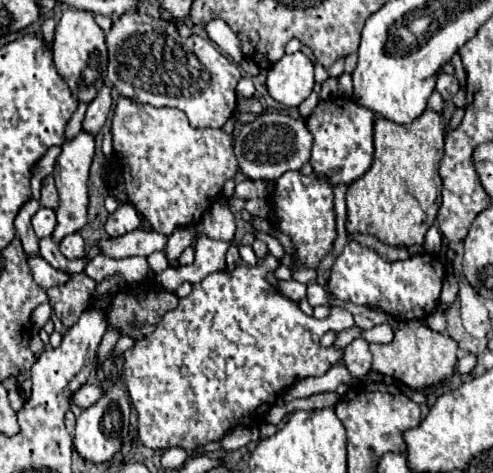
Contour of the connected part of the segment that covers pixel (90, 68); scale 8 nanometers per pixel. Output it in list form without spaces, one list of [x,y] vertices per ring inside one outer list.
[[[68,9],[62,13],[58,25],[56,25],[56,35],[52,43],[52,55],[54,55],[54,65],[72,89],[72,95],[80,103],[90,103],[100,87],[104,85],[104,75],[106,75],[106,65],[108,65],[108,51],[106,51],[106,39],[104,31],[96,25],[94,15],[90,11],[78,11],[78,9]]]

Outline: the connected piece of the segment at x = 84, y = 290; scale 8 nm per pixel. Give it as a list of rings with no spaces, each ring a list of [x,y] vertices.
[[[76,273],[62,287],[46,289],[50,297],[50,305],[64,327],[72,327],[80,319],[80,315],[92,305],[94,289],[96,289],[96,281],[86,277],[84,273]]]

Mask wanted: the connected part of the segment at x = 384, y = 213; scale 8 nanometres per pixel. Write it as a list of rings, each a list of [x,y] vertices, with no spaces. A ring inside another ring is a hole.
[[[426,109],[410,125],[398,125],[384,117],[374,125],[374,163],[346,193],[346,231],[370,233],[386,245],[410,247],[422,245],[426,231],[432,227],[438,207],[442,179],[438,165],[444,155],[444,119]]]

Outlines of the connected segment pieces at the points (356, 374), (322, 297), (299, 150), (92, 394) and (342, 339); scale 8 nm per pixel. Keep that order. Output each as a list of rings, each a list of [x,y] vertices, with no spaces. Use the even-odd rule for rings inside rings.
[[[364,337],[354,339],[346,349],[344,349],[344,363],[346,369],[354,379],[362,379],[364,375],[370,373],[372,357],[368,355],[368,341]]]
[[[318,283],[308,285],[308,303],[310,303],[312,307],[328,305],[329,301],[324,287],[320,287]]]
[[[264,111],[254,121],[242,125],[234,139],[234,153],[240,165],[240,173],[248,179],[256,181],[274,181],[286,171],[298,171],[308,159],[312,149],[312,133],[302,119],[294,119],[282,113],[268,113]]]
[[[86,383],[82,389],[78,389],[78,391],[74,393],[72,403],[78,405],[78,407],[82,407],[82,409],[86,409],[86,407],[94,405],[102,395],[104,395],[102,387],[96,387],[96,385],[88,385],[88,383]]]
[[[352,327],[352,329],[344,329],[344,331],[340,331],[340,333],[336,335],[336,339],[334,339],[334,347],[336,347],[336,349],[344,349],[344,347],[354,339],[356,333],[358,333],[358,327]]]

